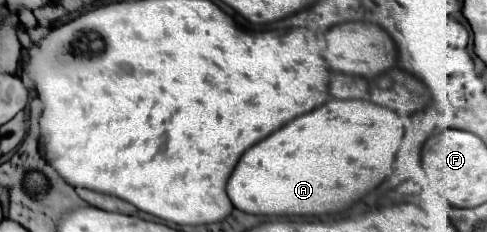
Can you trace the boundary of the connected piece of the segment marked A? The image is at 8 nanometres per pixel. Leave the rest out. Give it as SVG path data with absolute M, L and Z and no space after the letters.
M330 100L244 152L228 180L232 204L258 216L338 214L390 176L404 136L402 118L370 100Z

